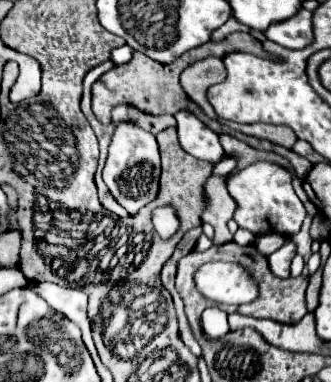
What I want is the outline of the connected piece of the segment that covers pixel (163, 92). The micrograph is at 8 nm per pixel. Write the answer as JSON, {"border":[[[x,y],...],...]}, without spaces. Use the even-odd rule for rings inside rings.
{"border":[[[232,33],[230,37],[222,39],[222,41],[208,41],[204,43],[202,47],[196,47],[196,49],[190,49],[186,55],[178,57],[174,63],[170,65],[162,65],[162,63],[156,63],[152,59],[148,59],[144,53],[134,53],[132,59],[124,65],[116,65],[112,67],[108,73],[104,73],[94,85],[92,85],[92,111],[96,115],[98,121],[102,123],[110,123],[110,113],[116,105],[122,105],[126,101],[126,105],[132,105],[144,113],[178,113],[178,111],[190,111],[194,115],[198,115],[202,119],[202,123],[212,129],[214,133],[222,135],[222,133],[228,133],[244,143],[248,143],[250,147],[254,149],[264,149],[264,143],[256,137],[250,137],[250,135],[244,135],[244,133],[238,133],[234,129],[226,129],[222,123],[216,123],[216,121],[210,121],[202,109],[198,105],[194,105],[194,101],[190,101],[190,97],[184,93],[184,89],[180,87],[180,73],[196,63],[198,59],[204,59],[204,57],[224,57],[226,53],[230,51],[248,51],[252,55],[258,55],[258,57],[268,57],[268,53],[264,51],[262,43],[258,39],[254,39],[250,33]]]}

